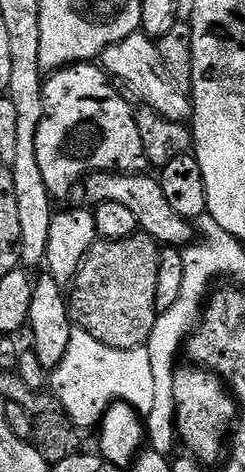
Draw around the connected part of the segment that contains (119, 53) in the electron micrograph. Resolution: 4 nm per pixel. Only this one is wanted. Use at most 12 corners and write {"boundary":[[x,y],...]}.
{"boundary":[[143,31],[98,60],[143,107],[188,124],[192,102]]}

